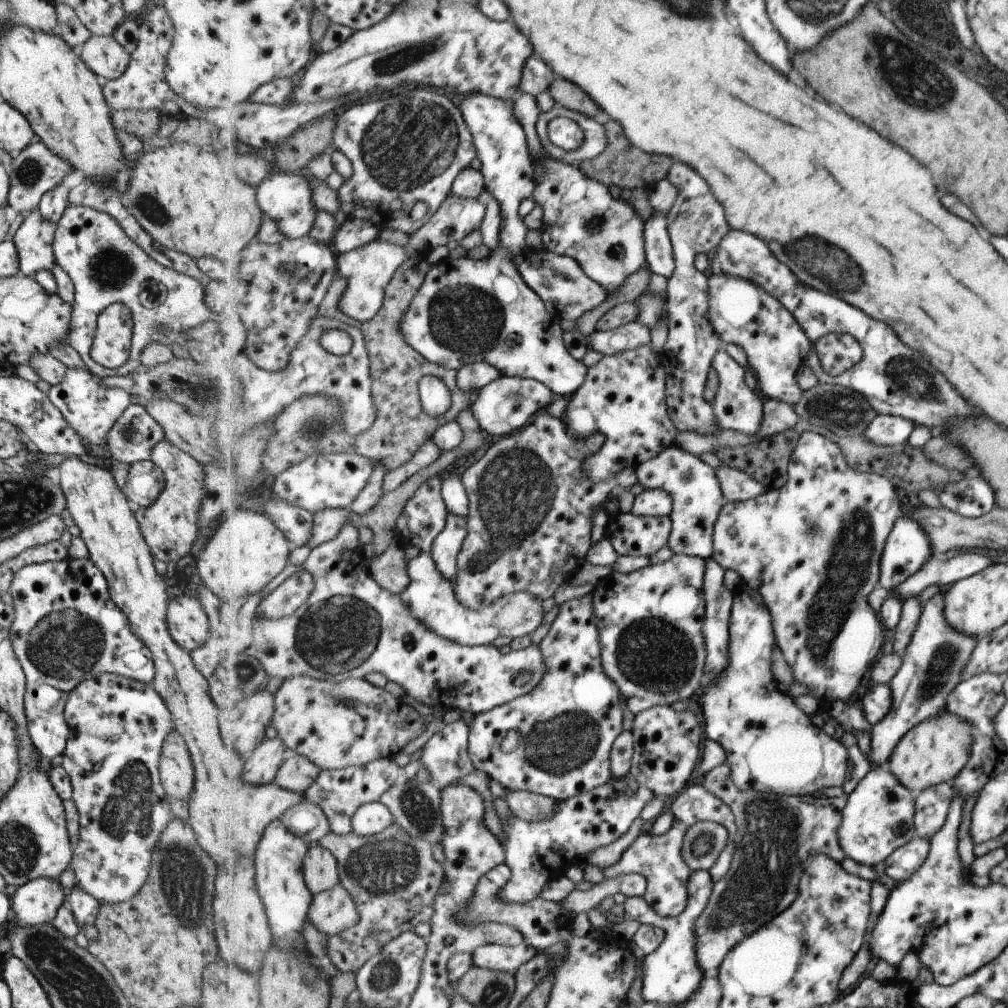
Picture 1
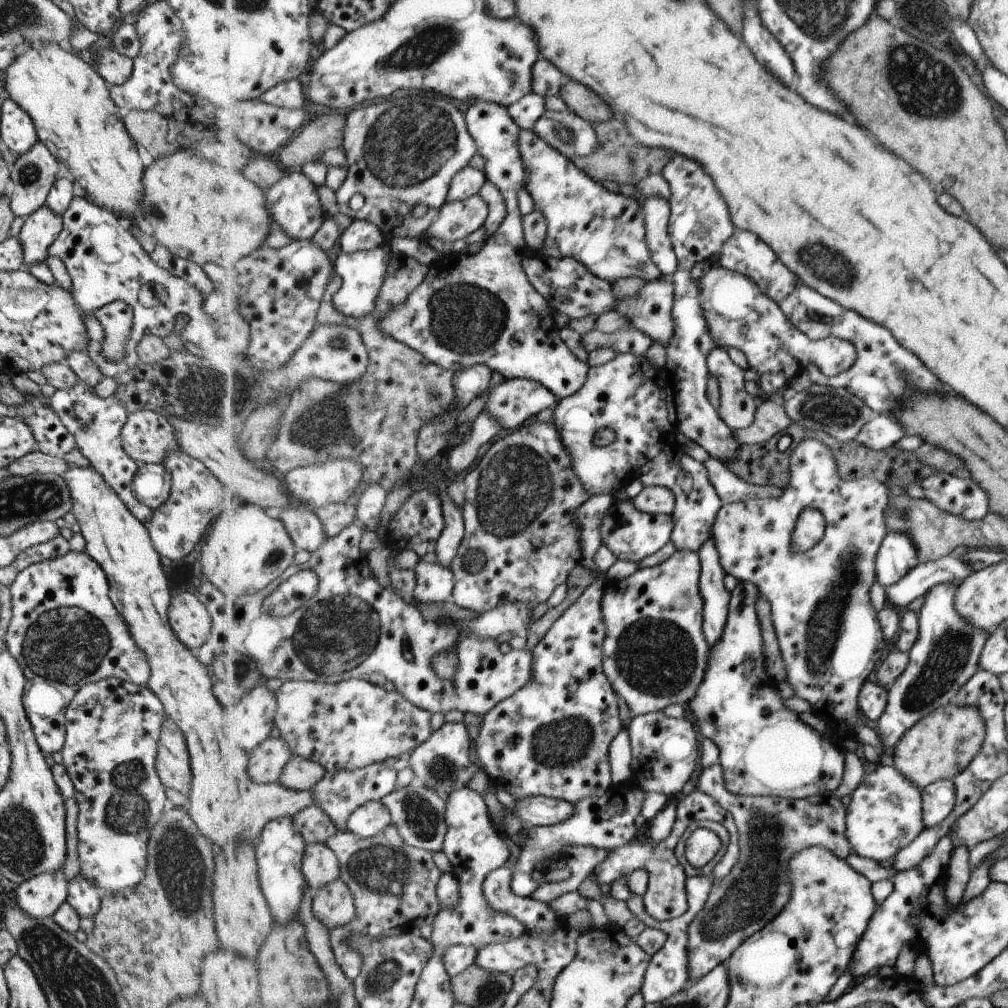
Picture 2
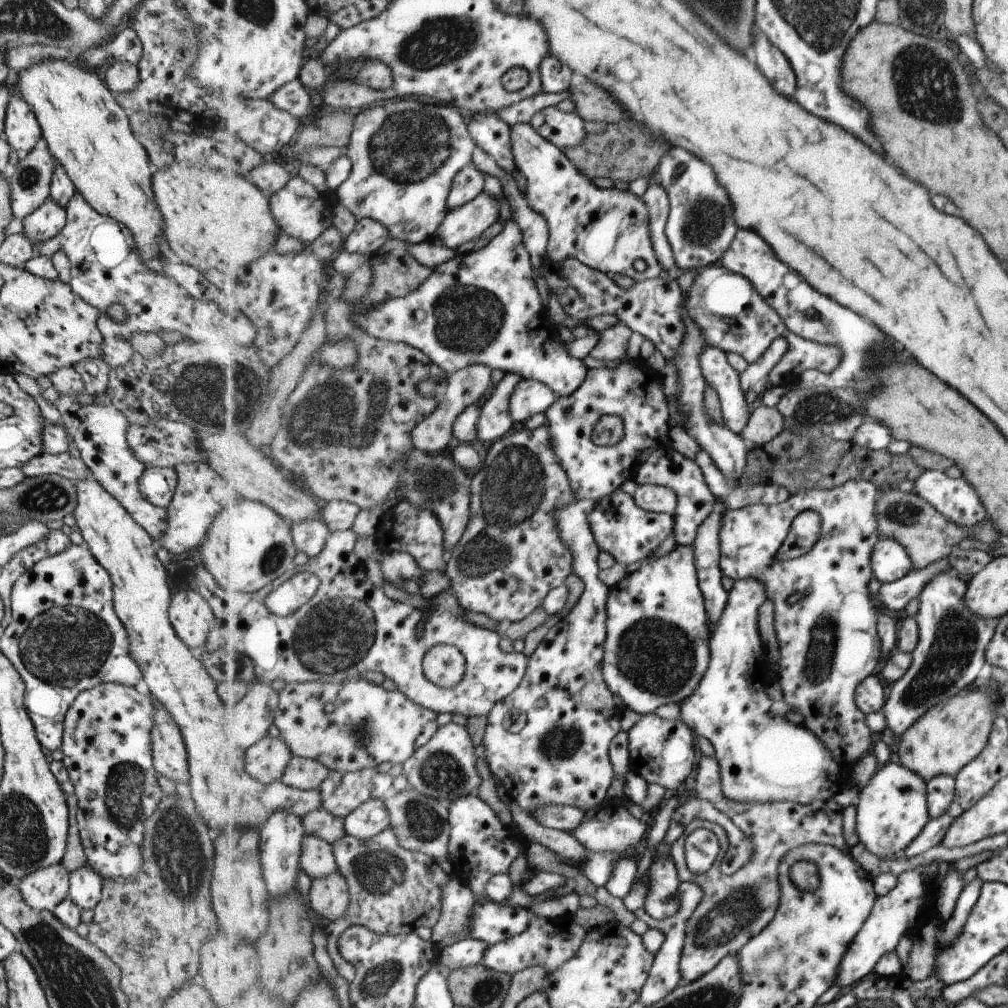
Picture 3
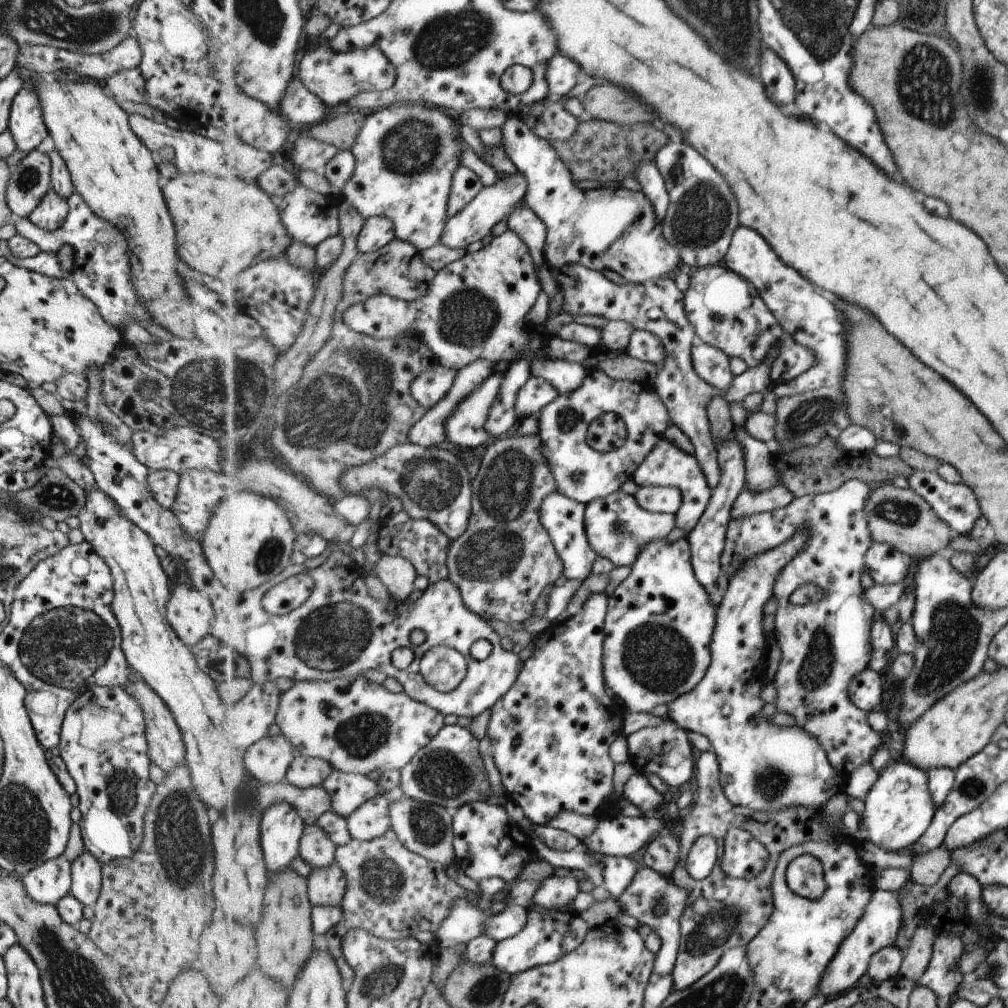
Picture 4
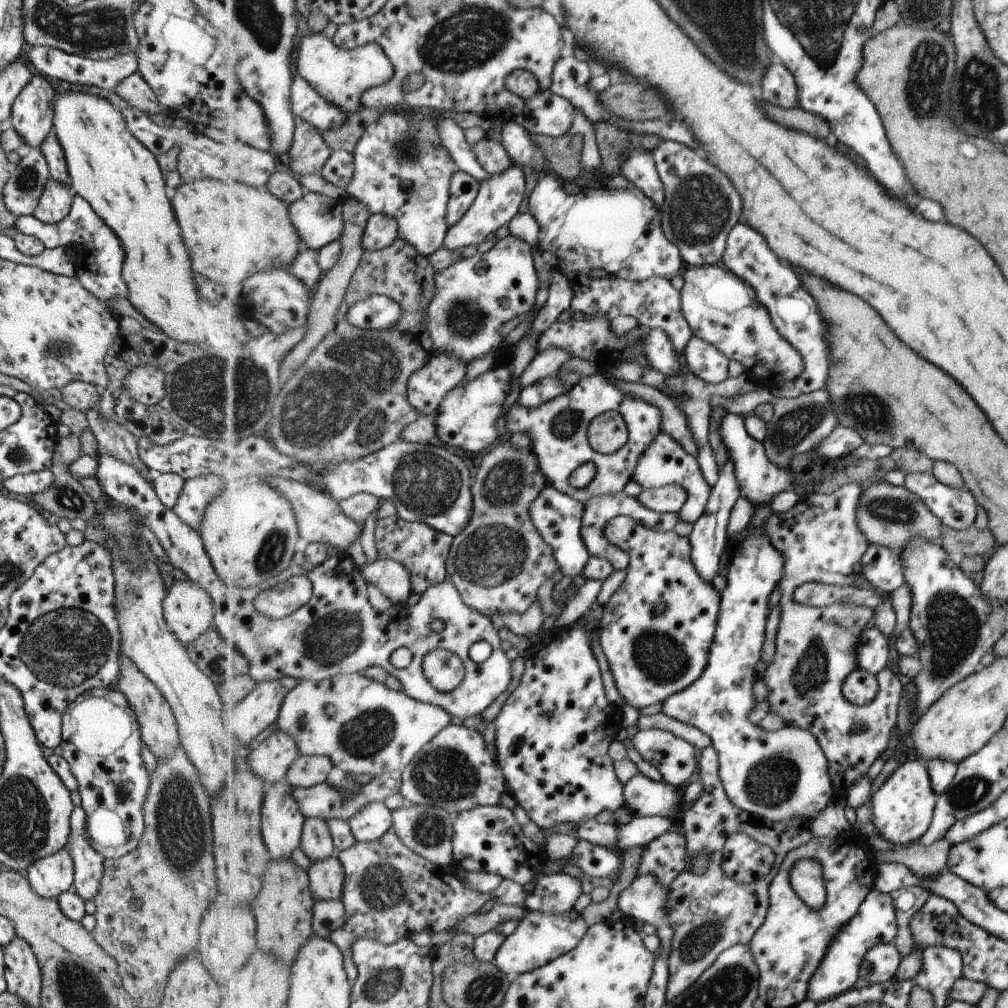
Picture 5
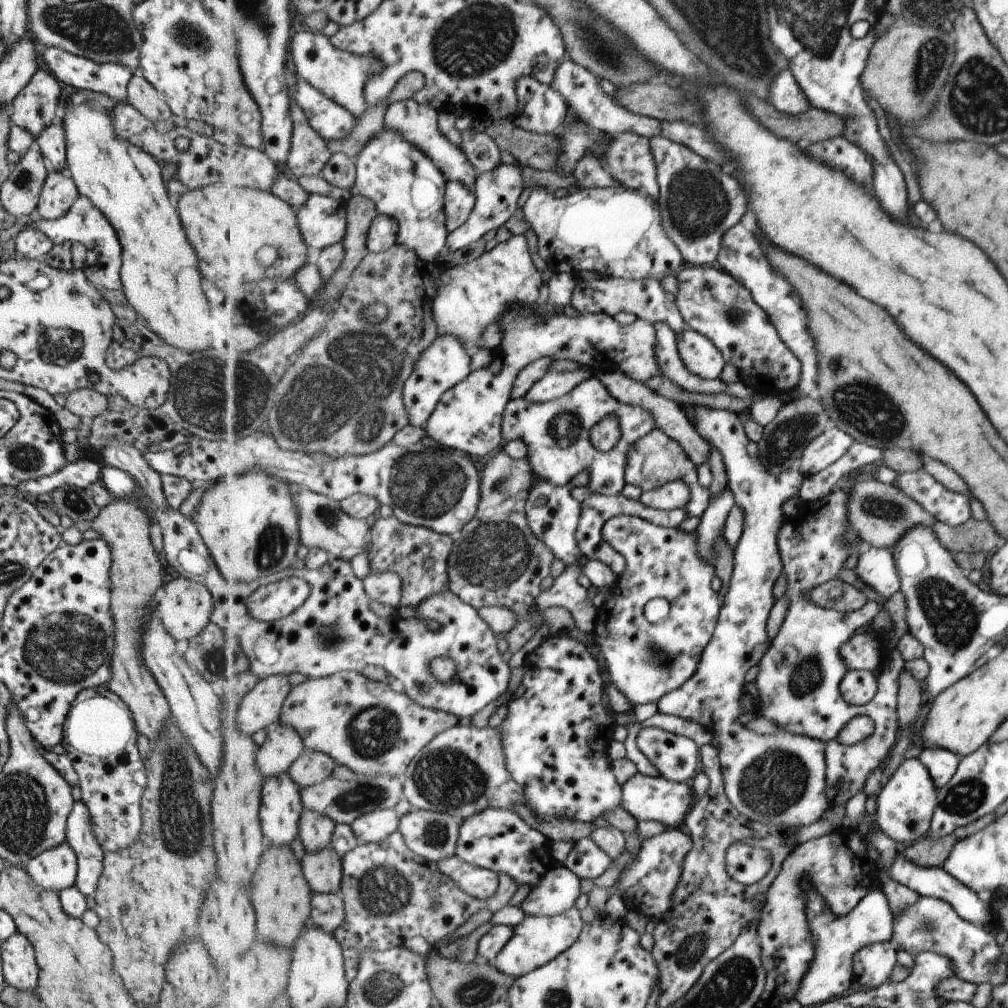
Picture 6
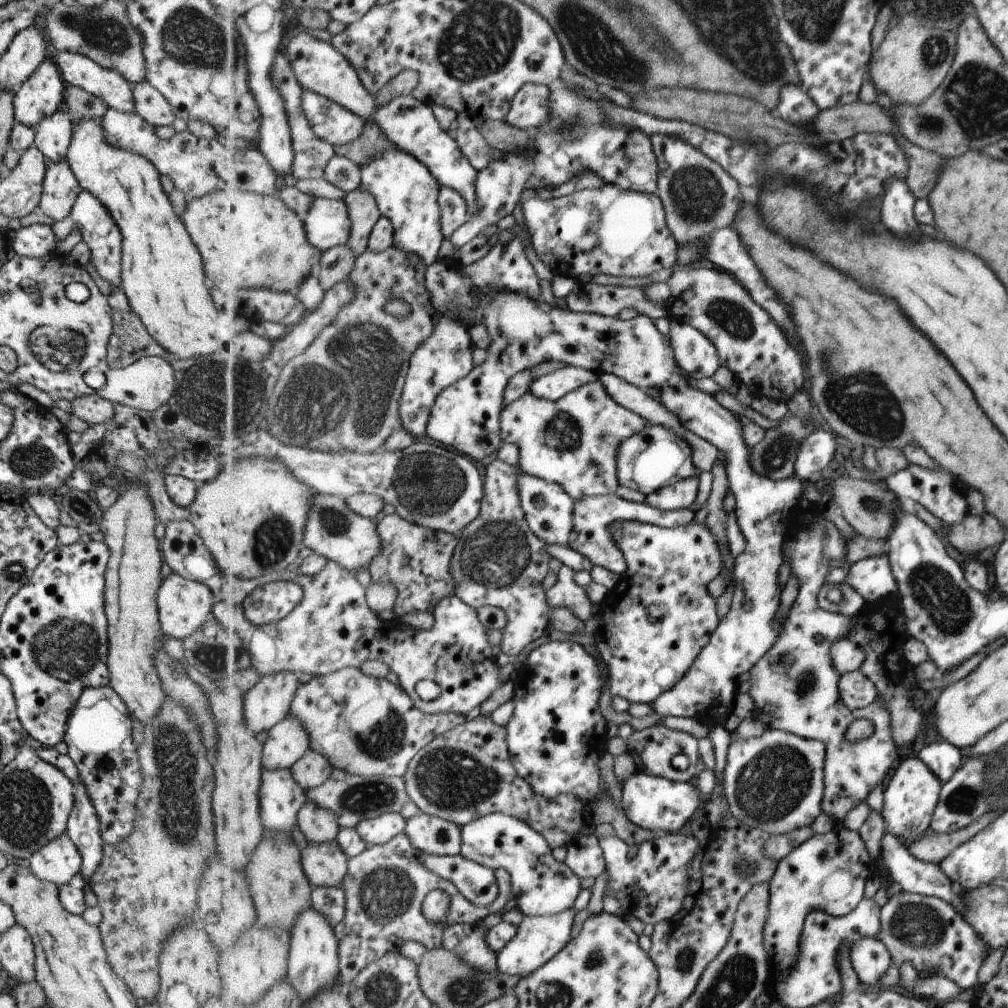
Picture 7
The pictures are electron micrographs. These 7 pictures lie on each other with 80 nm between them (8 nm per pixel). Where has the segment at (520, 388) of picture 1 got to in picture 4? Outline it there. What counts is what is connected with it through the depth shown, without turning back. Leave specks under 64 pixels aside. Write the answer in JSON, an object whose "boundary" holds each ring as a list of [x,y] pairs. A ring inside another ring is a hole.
{"boundary":[[[532,376],[519,391],[516,413],[519,418],[539,416],[543,408],[560,395],[559,390],[543,377]]]}

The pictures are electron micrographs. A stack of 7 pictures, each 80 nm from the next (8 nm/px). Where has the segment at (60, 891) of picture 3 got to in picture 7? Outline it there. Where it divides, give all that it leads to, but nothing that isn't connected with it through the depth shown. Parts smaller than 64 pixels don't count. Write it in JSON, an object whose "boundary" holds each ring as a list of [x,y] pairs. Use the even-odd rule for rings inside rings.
{"boundary":[[[63,832],[38,848],[24,863],[41,882],[59,886],[74,882],[82,860],[71,839]]]}

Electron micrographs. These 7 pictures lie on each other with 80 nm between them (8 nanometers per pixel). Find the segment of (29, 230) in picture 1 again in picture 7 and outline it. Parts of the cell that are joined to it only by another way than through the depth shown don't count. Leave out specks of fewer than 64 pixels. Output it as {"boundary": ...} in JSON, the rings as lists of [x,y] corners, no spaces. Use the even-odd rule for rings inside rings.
{"boundary":[[[66,159],[57,162],[46,161],[38,202],[38,206],[45,216],[49,216],[55,221],[64,219],[80,192],[81,188]]]}

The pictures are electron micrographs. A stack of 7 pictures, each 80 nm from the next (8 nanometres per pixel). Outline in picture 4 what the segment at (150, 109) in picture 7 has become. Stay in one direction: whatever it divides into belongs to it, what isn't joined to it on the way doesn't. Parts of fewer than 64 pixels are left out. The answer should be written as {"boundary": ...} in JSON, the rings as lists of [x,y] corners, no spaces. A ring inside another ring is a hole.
{"boundary":[[[137,68],[124,70],[111,75],[105,84],[105,90],[115,100],[141,104],[147,103],[144,80]]]}

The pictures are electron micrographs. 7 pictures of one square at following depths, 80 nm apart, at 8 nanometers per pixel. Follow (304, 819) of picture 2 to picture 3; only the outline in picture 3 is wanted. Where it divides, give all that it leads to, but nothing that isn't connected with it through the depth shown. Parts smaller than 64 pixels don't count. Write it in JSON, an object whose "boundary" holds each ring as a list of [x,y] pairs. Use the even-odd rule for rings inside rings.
{"boundary":[[[321,807],[303,818],[306,835],[317,835],[334,844],[346,834],[345,821],[335,816],[329,809]]]}

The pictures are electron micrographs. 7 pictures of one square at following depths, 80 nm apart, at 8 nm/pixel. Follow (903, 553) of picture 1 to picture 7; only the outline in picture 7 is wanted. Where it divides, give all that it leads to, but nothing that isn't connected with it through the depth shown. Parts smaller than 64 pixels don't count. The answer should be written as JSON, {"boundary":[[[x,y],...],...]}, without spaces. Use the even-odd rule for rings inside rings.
{"boundary":[[[887,555],[869,557],[847,569],[848,574],[843,582],[857,590],[867,603],[877,602],[896,593],[896,581]]]}

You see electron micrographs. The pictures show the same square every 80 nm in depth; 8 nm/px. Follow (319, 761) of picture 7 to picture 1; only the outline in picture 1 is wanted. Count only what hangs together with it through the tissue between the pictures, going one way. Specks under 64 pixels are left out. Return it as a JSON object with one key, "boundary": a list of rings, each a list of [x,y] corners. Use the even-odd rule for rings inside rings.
{"boundary":[[[298,754],[288,755],[275,778],[275,784],[304,796],[321,772],[321,768],[309,758]]]}

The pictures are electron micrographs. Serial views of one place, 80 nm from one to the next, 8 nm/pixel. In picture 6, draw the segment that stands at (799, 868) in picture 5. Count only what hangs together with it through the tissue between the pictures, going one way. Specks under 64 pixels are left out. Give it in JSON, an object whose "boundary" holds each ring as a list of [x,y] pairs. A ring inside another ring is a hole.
{"boundary":[[[802,877],[802,887],[806,892],[806,915],[815,943],[816,955],[812,965],[801,979],[794,999],[801,1006],[820,1006],[831,999],[843,996],[856,980],[853,959],[864,946],[876,942],[887,942],[892,936],[892,915],[888,896],[883,890],[872,890],[848,915],[840,916],[828,907],[819,904],[820,894],[811,877]]]}

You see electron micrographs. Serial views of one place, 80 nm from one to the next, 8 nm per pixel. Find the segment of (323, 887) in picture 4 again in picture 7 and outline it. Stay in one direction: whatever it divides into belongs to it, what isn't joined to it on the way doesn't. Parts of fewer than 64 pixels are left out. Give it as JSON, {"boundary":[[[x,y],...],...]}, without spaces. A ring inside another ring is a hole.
{"boundary":[[[337,839],[328,843],[308,843],[302,850],[303,865],[313,888],[337,886],[344,882],[350,856]]]}

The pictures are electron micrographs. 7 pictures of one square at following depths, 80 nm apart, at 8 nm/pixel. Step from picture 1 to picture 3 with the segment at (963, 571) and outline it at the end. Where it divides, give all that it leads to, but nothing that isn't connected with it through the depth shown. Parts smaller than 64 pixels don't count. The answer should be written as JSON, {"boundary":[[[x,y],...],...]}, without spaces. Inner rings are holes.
{"boundary":[[[946,559],[938,560],[925,566],[925,568],[909,571],[907,575],[892,583],[881,584],[879,590],[872,595],[879,606],[884,606],[899,612],[911,598],[915,598],[925,586],[925,582],[932,579],[937,573],[953,569]]]}

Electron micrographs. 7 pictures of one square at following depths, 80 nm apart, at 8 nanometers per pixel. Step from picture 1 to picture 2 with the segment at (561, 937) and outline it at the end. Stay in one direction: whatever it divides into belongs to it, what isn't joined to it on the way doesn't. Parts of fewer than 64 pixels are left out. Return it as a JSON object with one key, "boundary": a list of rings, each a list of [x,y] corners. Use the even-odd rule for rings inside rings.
{"boundary":[[[508,865],[489,874],[484,883],[484,894],[489,908],[499,914],[515,916],[519,922],[524,922],[525,933],[535,938],[555,936],[563,917],[557,915],[550,903],[517,896],[511,888],[512,879],[512,868]]]}

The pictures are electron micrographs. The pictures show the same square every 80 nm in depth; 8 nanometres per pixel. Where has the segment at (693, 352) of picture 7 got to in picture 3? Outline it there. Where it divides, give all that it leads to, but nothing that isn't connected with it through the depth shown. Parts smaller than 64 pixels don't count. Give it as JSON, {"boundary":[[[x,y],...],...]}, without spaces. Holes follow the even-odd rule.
{"boundary":[[[707,345],[700,354],[700,363],[708,384],[719,394],[725,424],[741,435],[754,407],[747,404],[740,374],[729,362],[728,355],[720,348]]]}

